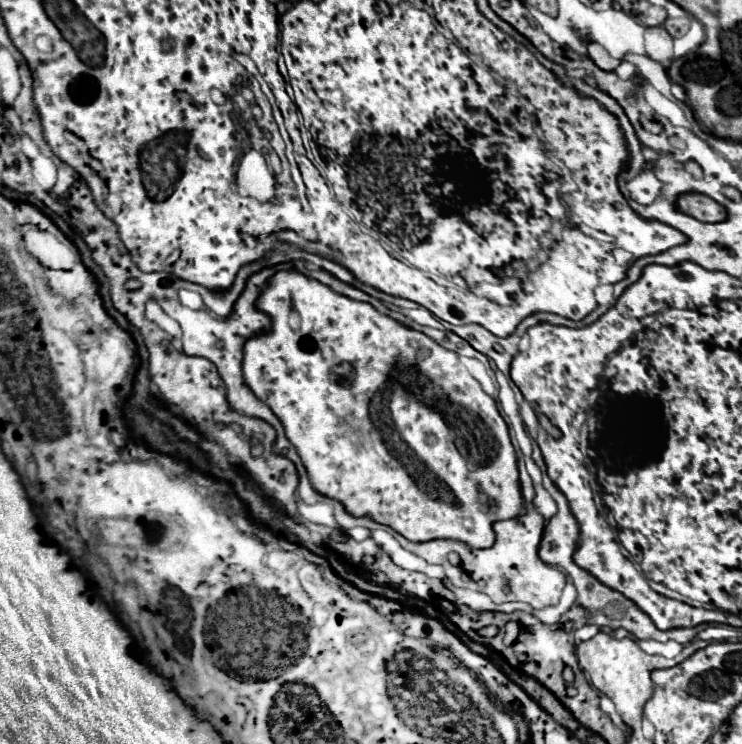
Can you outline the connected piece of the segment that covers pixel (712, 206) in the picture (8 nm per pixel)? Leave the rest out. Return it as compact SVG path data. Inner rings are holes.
M698 193L680 195L678 209L698 221L706 221L706 223L726 221L726 209L722 209L722 205L718 205L714 199L706 195L698 195Z

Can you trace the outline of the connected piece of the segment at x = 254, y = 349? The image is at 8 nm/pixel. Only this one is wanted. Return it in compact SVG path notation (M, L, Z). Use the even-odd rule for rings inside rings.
M278 271L268 281L266 291L258 297L256 307L272 317L272 329L264 335L258 335L258 337L246 341L244 361L242 361L244 379L246 379L246 385L256 393L256 397L266 401L266 405L282 421L286 437L296 447L316 491L344 503L348 513L352 513L356 517L368 515L376 523L384 523L384 525L396 529L400 535L404 535L410 541L454 539L454 541L462 541L474 549L484 549L494 543L494 531L492 531L494 521L512 519L522 513L522 495L520 495L520 487L518 487L516 453L510 443L508 427L496 409L496 401L480 389L478 381L466 371L466 367L460 363L460 359L454 351L440 347L436 341L432 341L424 333L402 327L398 321L378 313L372 305L342 297L342 295L330 291L326 285L322 285L314 279L308 279L296 271Z

